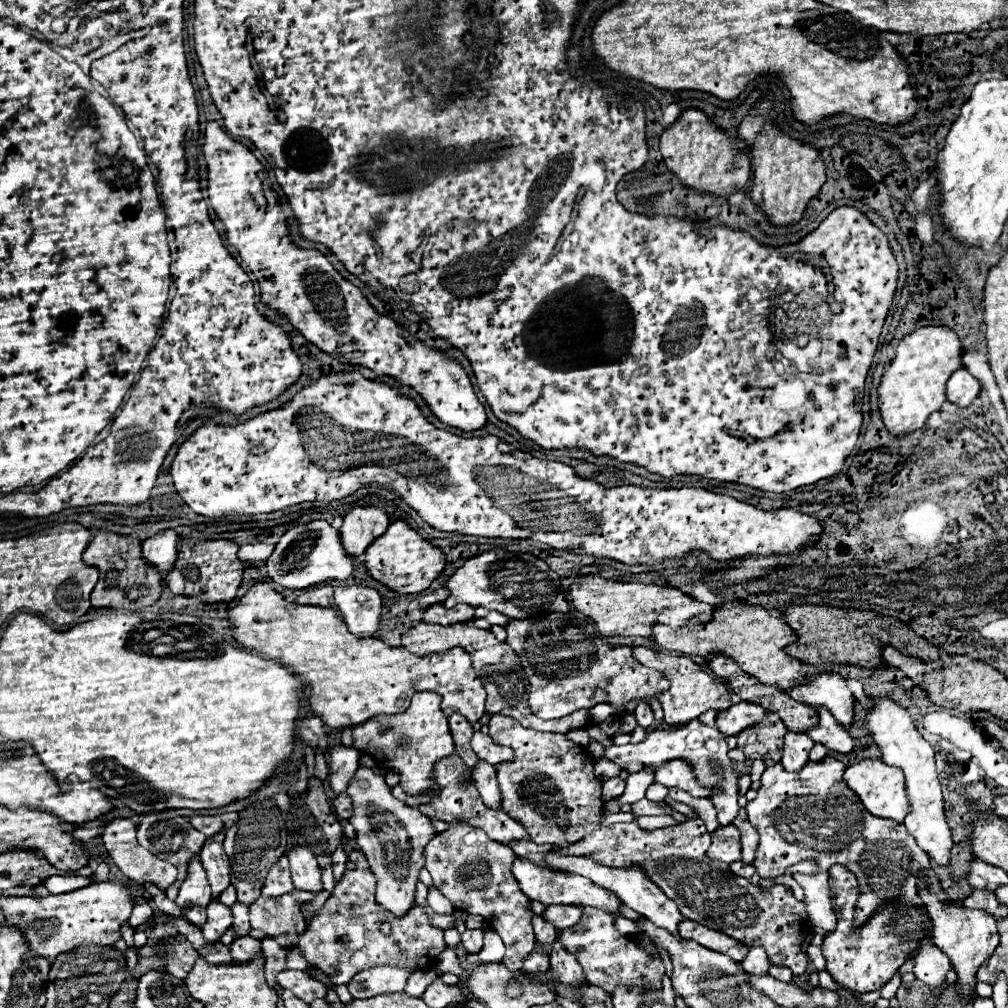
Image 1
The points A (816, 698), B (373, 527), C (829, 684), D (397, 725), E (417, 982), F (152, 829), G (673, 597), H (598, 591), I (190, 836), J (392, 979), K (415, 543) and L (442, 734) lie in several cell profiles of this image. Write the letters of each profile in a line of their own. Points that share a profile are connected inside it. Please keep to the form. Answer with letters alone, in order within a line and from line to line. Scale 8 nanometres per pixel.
A C
B
D L
E
F I
G H
J
K

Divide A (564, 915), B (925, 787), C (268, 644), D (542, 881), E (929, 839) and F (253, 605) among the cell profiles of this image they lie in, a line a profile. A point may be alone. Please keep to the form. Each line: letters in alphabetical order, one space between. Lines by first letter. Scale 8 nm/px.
A
B E
C F
D

